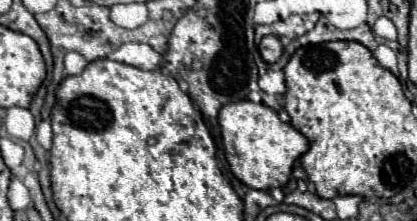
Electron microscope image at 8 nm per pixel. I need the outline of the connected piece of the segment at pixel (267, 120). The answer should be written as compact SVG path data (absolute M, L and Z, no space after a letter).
M239 100L225 104L217 114L221 126L221 140L225 148L227 162L235 178L255 190L269 190L275 186L285 186L293 164L301 154L307 152L307 138L295 130L291 124L281 122L277 112L265 104L255 104L251 100Z

